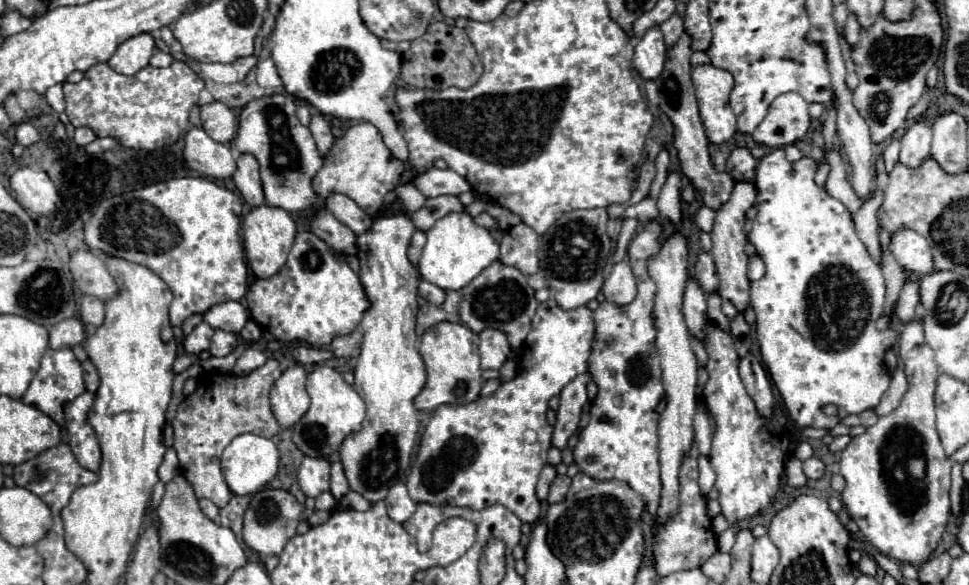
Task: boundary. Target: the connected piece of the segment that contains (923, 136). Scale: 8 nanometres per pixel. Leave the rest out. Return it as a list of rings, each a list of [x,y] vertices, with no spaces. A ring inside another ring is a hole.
[[[915,122],[905,130],[901,138],[901,156],[899,162],[911,170],[919,168],[931,154],[931,126],[927,122]]]

